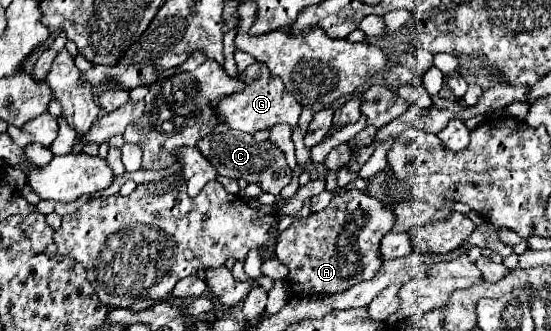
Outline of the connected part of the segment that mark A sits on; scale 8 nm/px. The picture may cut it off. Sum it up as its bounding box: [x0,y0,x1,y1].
[275,189,395,295]

